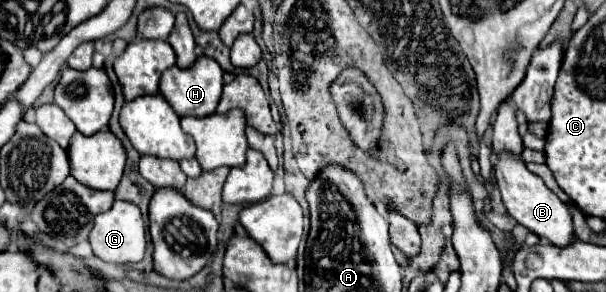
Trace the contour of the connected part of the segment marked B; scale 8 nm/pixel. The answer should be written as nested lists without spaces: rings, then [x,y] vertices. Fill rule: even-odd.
[[[503,151],[497,155],[497,165],[495,165],[495,177],[497,177],[497,187],[503,195],[503,203],[509,211],[509,215],[523,227],[527,227],[531,233],[535,233],[539,239],[549,241],[555,247],[567,247],[575,241],[575,231],[573,231],[573,217],[569,207],[551,191],[545,187],[545,183],[533,175],[523,161],[515,159],[511,153]]]

